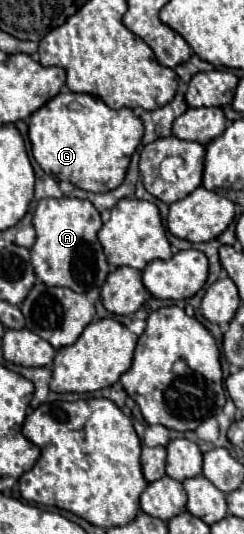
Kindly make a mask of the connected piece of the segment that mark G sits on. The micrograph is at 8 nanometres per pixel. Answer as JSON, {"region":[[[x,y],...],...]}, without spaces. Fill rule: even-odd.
{"region":[[[59,92],[29,120],[31,152],[43,172],[87,192],[109,192],[123,182],[141,136],[143,124],[131,108],[113,110],[91,94]]]}

